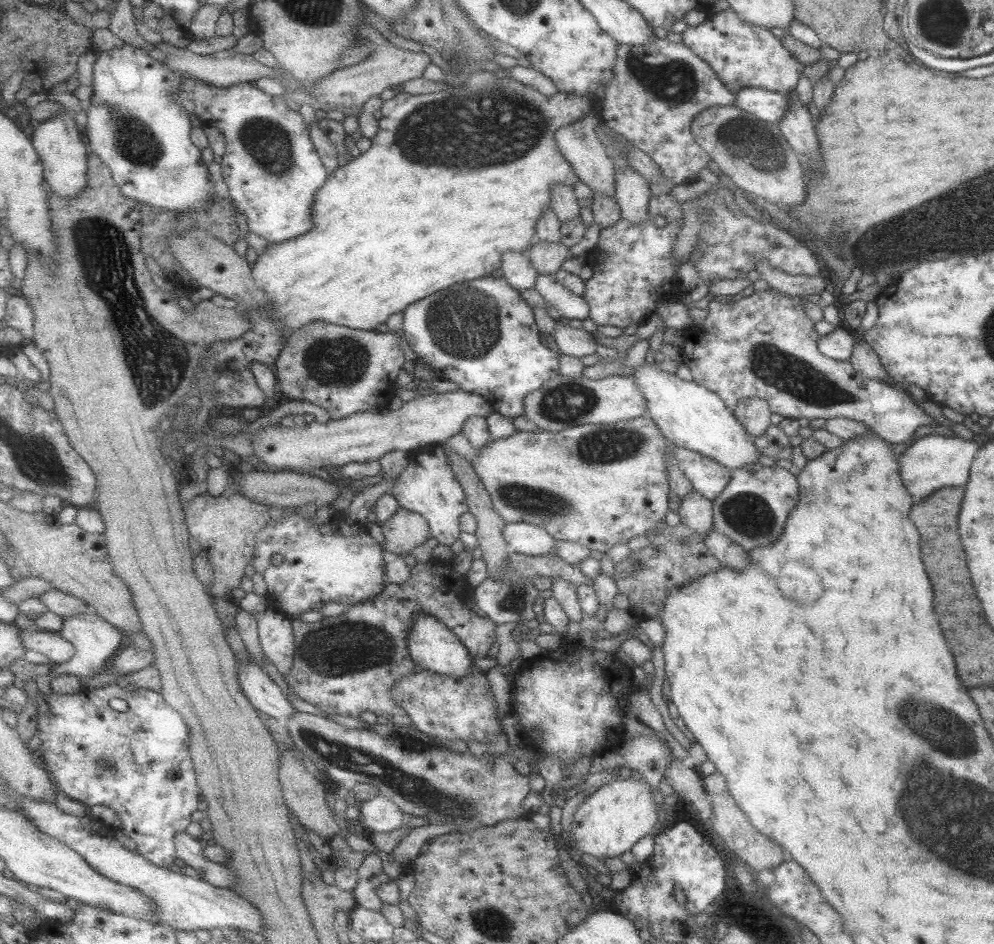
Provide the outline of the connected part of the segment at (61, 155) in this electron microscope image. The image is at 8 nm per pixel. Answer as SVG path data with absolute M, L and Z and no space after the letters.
M65 112L50 117L49 120L36 125L32 136L32 143L40 154L44 163L45 179L51 186L51 190L60 197L77 197L89 186L87 144L81 138L81 130L75 122L75 118Z

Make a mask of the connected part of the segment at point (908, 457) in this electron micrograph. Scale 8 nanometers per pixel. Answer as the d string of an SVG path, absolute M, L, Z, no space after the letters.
M931 432L924 435L909 445L904 452L899 454L900 477L914 501L929 496L941 487L962 487L967 482L969 466L977 454L977 444L971 438L964 439L960 434L947 436Z

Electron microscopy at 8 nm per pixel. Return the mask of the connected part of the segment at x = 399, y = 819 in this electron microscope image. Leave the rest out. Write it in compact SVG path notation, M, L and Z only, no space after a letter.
M383 794L359 805L362 826L375 832L388 833L400 829L406 822L406 813Z

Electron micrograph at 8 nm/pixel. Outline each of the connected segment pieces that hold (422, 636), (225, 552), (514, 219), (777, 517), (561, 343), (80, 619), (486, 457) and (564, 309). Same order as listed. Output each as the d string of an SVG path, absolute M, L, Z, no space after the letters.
M423 611L416 612L415 619L408 636L408 647L411 657L420 665L420 668L459 678L473 674L473 670L477 667L473 664L473 656L468 646L464 645L464 642L447 624L431 613Z
M209 493L197 495L184 505L190 535L197 540L201 550L209 558L214 580L211 586L214 605L224 626L236 626L236 614L241 608L231 591L240 588L247 568L254 559L259 532L272 522L271 514L264 504L253 502L246 495L223 494L210 496Z
M477 69L467 70L467 80L456 88L448 87L445 91L433 94L394 96L383 103L383 118L380 120L380 129L377 136L371 139L370 148L364 153L356 153L355 159L345 166L340 166L330 172L329 180L316 194L316 200L312 206L314 214L314 227L308 233L290 238L288 241L268 243L267 250L257 256L253 267L255 284L265 290L272 303L270 309L247 310L246 306L236 305L241 311L246 311L249 321L253 322L251 332L242 337L217 341L210 345L201 360L201 368L196 378L196 393L193 398L203 398L205 391L210 390L216 404L219 406L231 406L231 408L248 407L265 410L266 394L261 390L258 380L253 372L256 362L261 364L276 364L288 344L288 338L295 331L311 325L316 321L347 326L356 330L375 331L377 326L385 324L389 316L404 312L414 302L423 300L437 291L448 289L455 282L463 283L478 278L489 276L497 268L502 268L503 254L509 251L525 252L537 239L537 221L545 210L552 206L552 191L555 184L565 184L574 188L574 184L580 180L573 165L565 158L556 141L556 132L562 127L579 122L585 118L585 96L575 93L559 91L555 96L545 96L540 90L535 90L524 83L513 79L510 74L504 78L497 78L494 72L482 72Z
M759 463L732 470L729 482L712 500L713 529L746 552L769 546L785 528L788 512L796 505L797 497L796 475L790 470Z
M556 324L551 333L563 355L583 358L596 352L597 345L592 333L581 328L573 328L569 324Z
M79 613L70 617L63 617L63 625L59 630L60 635L72 642L76 648L76 654L71 661L59 666L57 674L75 676L95 676L95 674L105 674L105 664L107 660L115 655L117 648L123 644L123 634L121 629L113 623L107 622L97 613Z
M641 416L629 420L621 420L609 424L585 424L572 426L568 430L525 432L519 431L516 435L501 440L489 441L483 448L477 450L477 454L472 460L477 474L482 478L486 489L492 496L495 510L499 512L506 523L527 522L545 528L555 539L582 543L589 551L594 550L599 553L607 552L615 544L625 544L631 538L649 538L663 524L665 512L668 508L667 493L670 489L666 479L666 468L664 460L666 454L672 454L673 444L667 440L660 430L653 424L653 421L646 416Z
M556 273L540 274L536 282L537 290L563 313L564 318L585 320L589 305L585 297L573 294L556 277Z

